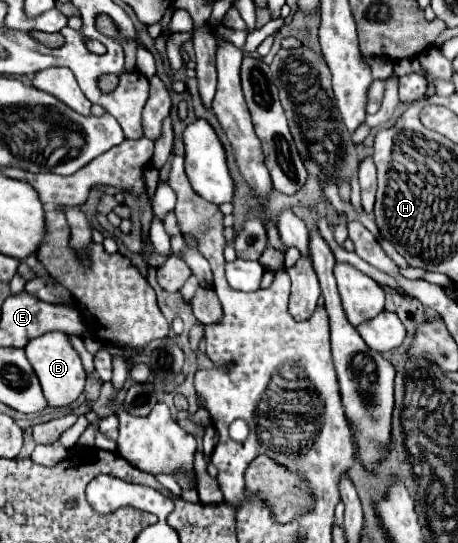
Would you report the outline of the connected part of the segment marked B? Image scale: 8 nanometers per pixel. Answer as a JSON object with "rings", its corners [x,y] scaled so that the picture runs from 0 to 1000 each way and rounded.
{"rings":[[[109,611],[100,619],[83,619],[83,626],[66,626],[66,634],[57,634],[57,659],[70,670],[96,733],[109,748],[148,748],[157,744],[183,718],[183,703],[188,703],[188,685],[179,678],[175,656],[166,652],[166,645],[153,637],[148,619],[135,611]]]}

